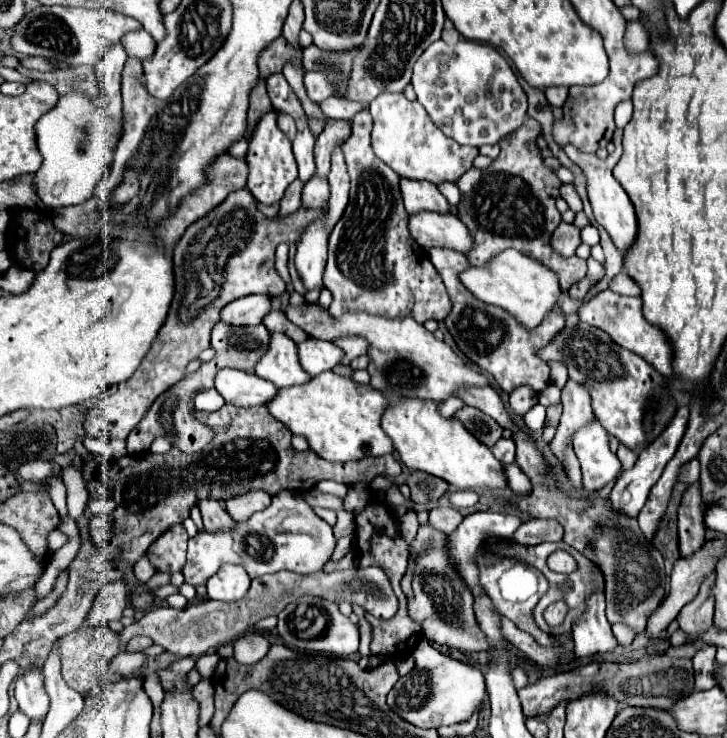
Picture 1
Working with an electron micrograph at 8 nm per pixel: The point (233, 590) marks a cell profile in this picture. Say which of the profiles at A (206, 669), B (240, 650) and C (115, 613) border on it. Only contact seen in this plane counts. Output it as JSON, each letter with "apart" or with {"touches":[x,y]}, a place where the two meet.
{"A":"apart","B":"apart","C":"apart"}

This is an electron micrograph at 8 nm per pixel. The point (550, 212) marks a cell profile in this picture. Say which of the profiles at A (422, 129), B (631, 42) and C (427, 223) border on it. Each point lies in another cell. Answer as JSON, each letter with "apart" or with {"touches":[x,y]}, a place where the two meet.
{"A":{"touches":[463,174]},"B":"apart","C":{"touches":[468,232]}}

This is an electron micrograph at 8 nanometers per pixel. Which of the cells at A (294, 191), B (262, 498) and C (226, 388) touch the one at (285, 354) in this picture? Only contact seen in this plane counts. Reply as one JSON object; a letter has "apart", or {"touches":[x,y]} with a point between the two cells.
{"A":"apart","B":"apart","C":{"touches":[267,380]}}

